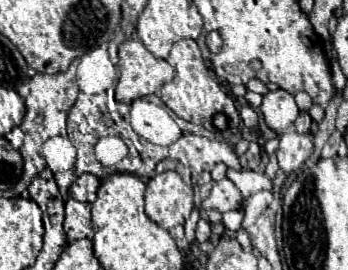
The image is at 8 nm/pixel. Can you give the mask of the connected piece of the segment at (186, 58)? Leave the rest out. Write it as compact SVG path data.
M180 40L172 46L172 52L170 52L170 58L168 62L176 62L176 78L172 82L166 82L162 88L160 88L160 98L162 102L182 120L188 120L192 124L200 124L204 126L206 130L214 130L214 124L212 124L212 118L214 114L222 112L226 114L228 118L228 130L230 134L238 134L240 130L240 114L234 106L234 100L222 90L222 86L218 84L216 80L216 74L206 68L204 64L204 58L200 54L200 48L194 40Z

